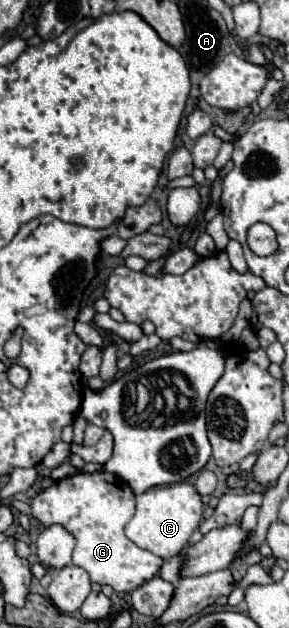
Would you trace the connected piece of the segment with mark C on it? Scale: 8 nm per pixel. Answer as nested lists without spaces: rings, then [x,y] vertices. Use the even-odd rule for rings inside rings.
[[[176,482],[168,486],[156,486],[146,490],[144,494],[136,496],[136,514],[126,524],[126,536],[140,548],[160,556],[160,558],[172,558],[184,550],[188,544],[192,532],[202,522],[202,496],[198,494],[196,486],[192,482]]]

